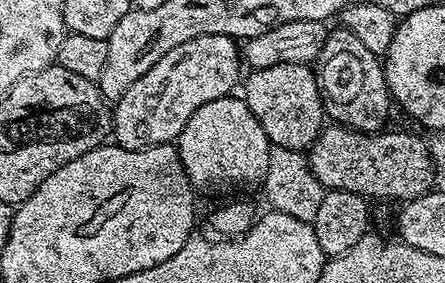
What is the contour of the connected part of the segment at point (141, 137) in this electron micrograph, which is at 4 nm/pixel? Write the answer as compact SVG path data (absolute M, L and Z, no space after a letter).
M199 35L199 39L187 39L187 43L167 51L143 79L131 83L131 87L112 106L113 132L116 144L125 149L150 149L156 145L168 145L176 142L178 135L187 127L187 119L203 107L203 103L211 103L215 99L223 99L234 92L233 89L242 80L243 53L238 42L227 35Z

